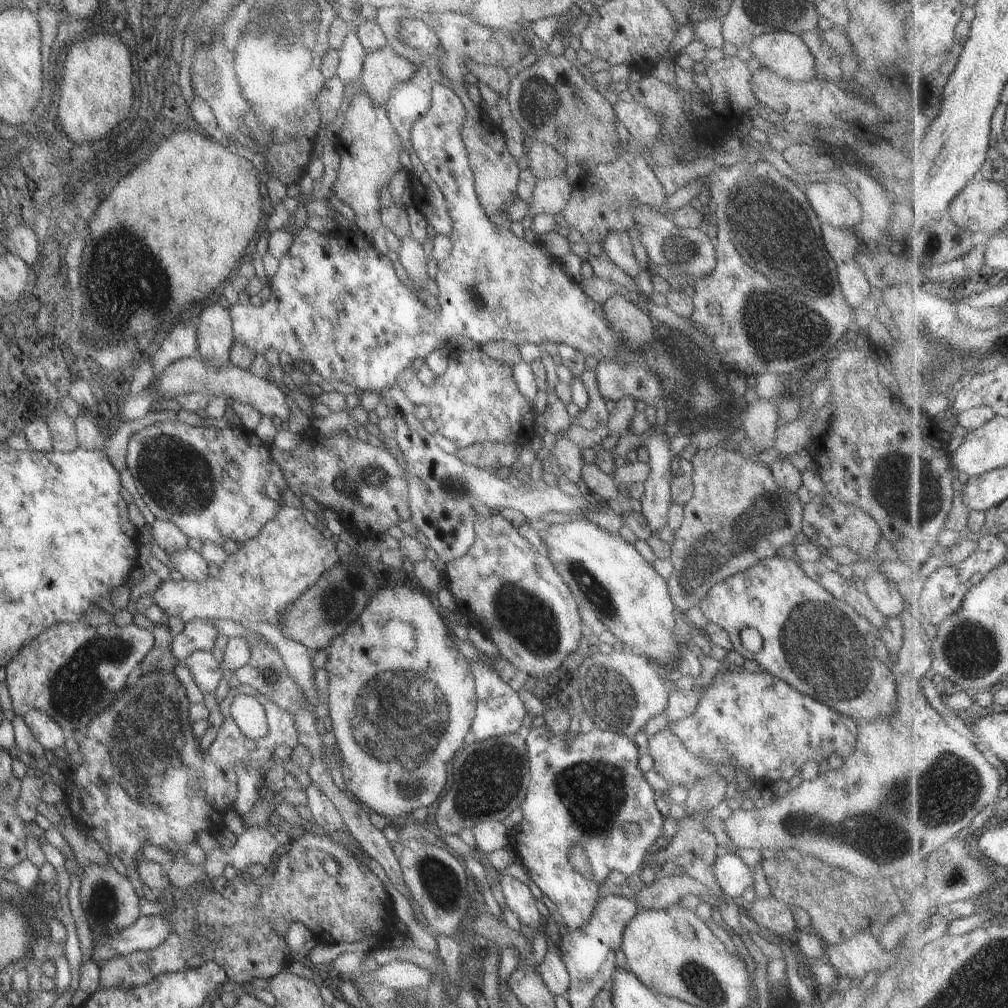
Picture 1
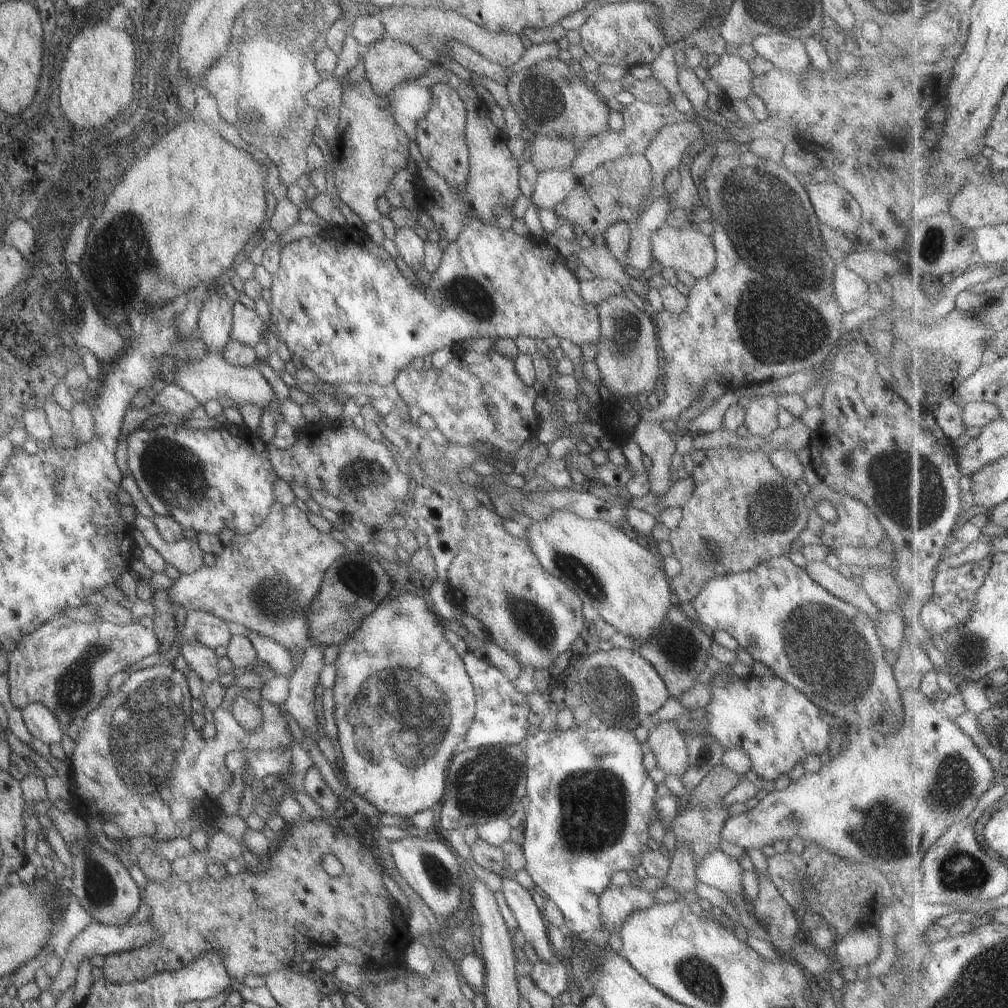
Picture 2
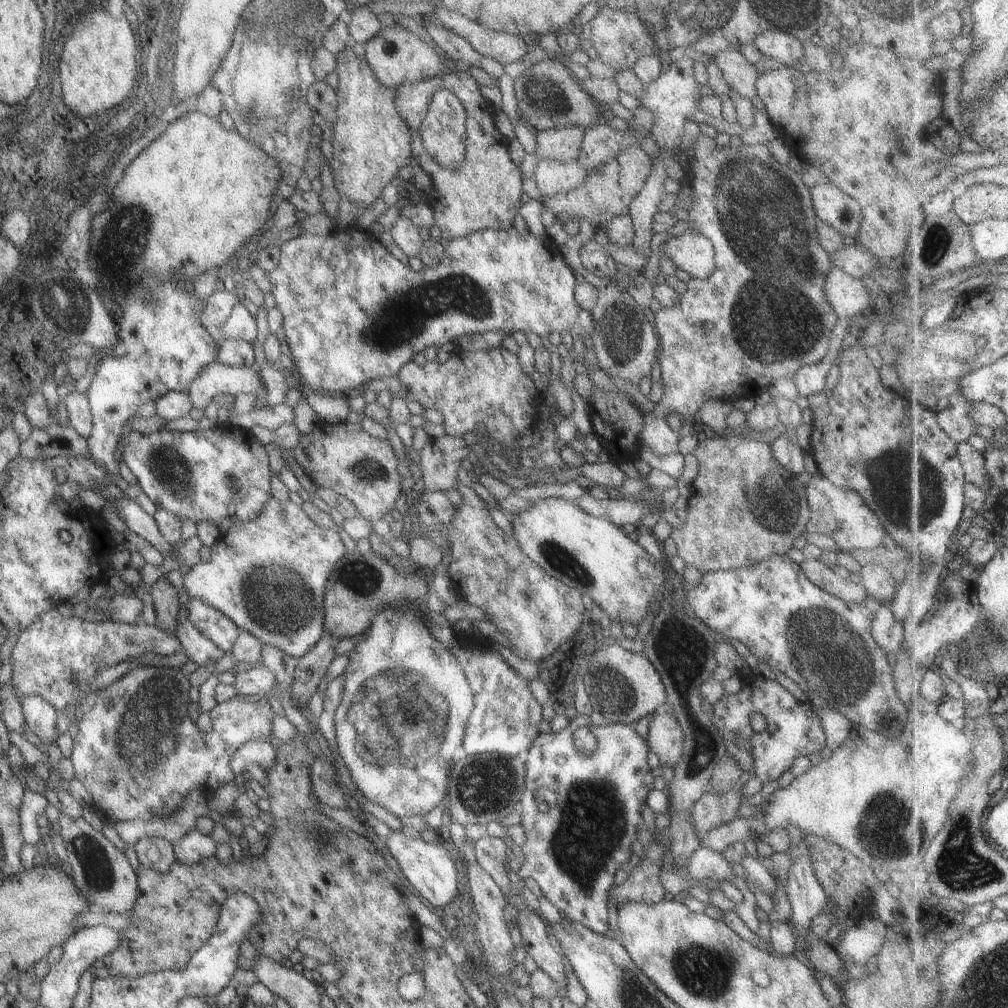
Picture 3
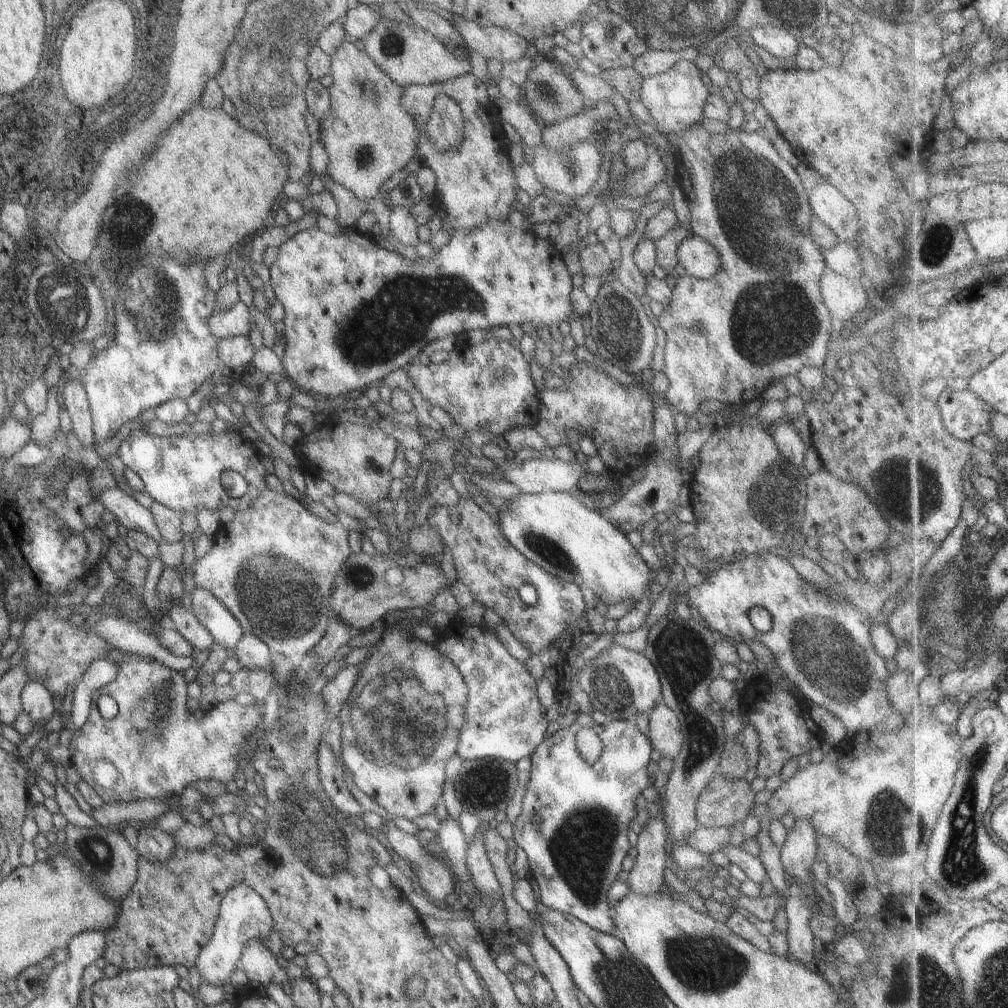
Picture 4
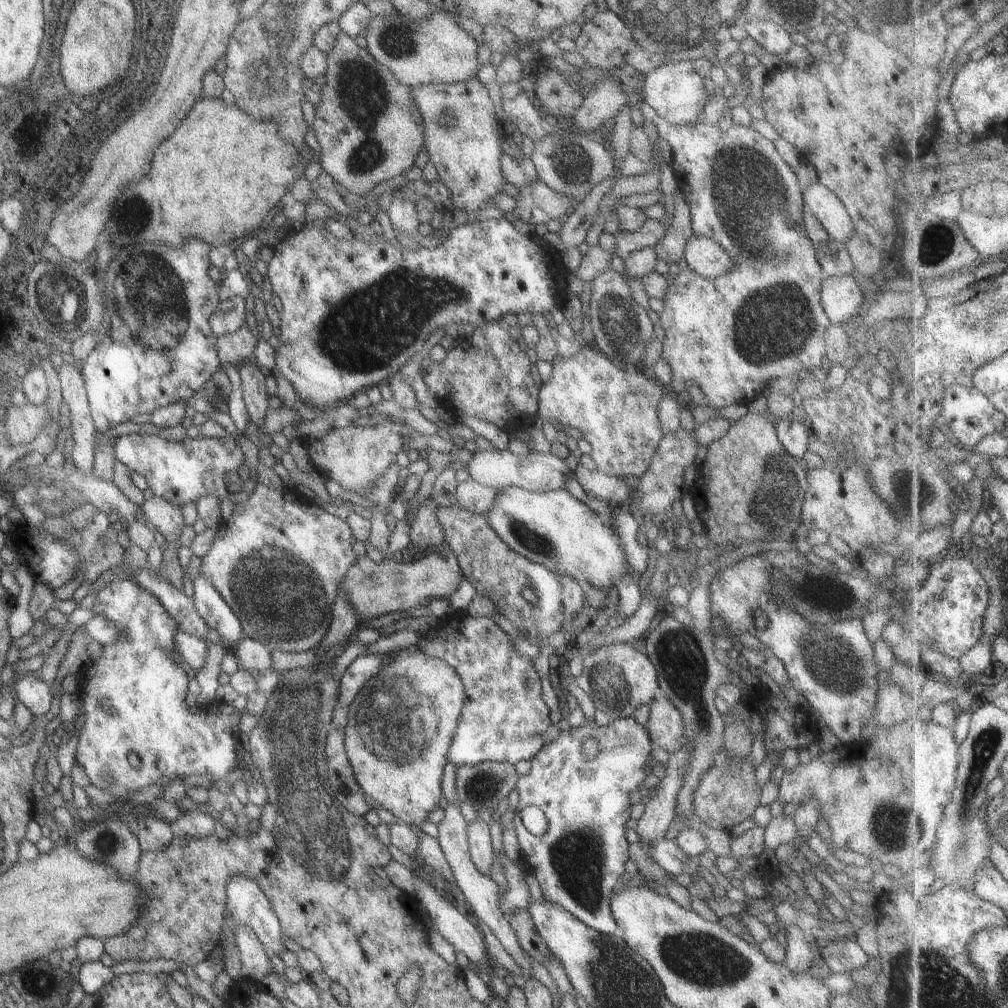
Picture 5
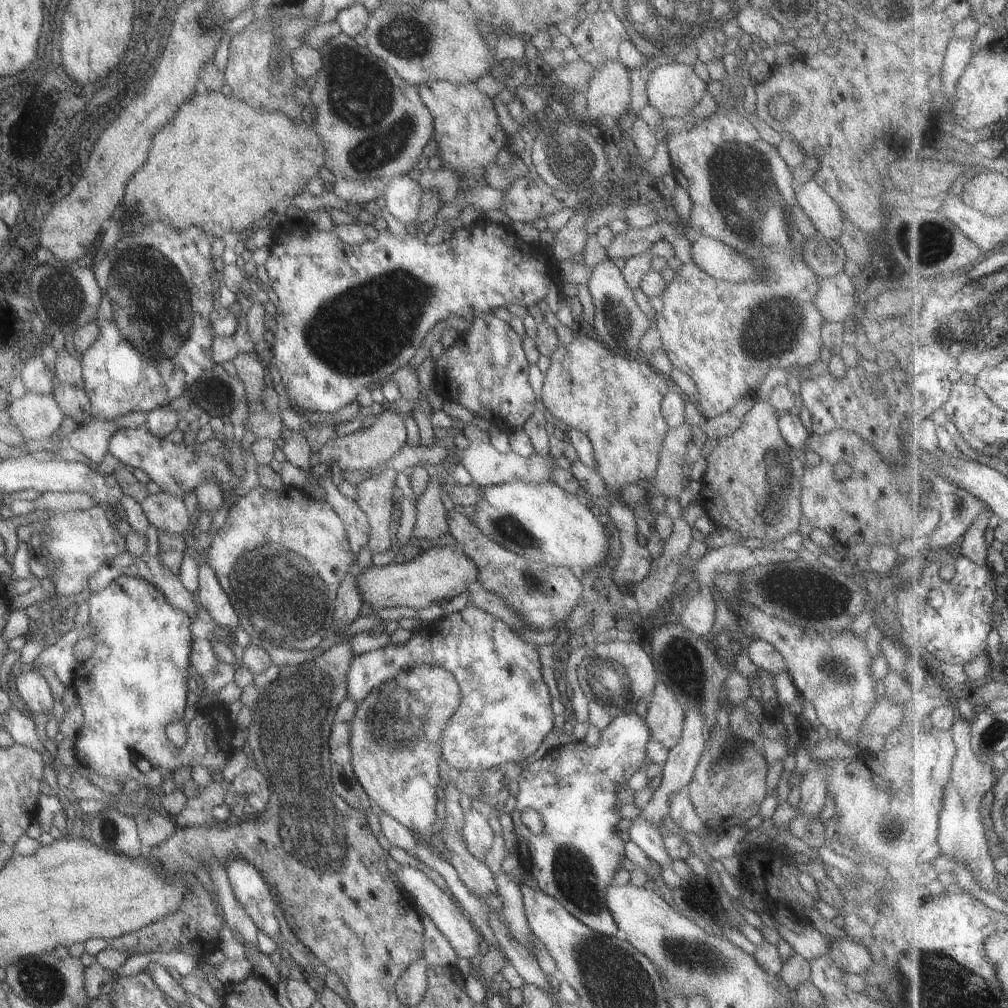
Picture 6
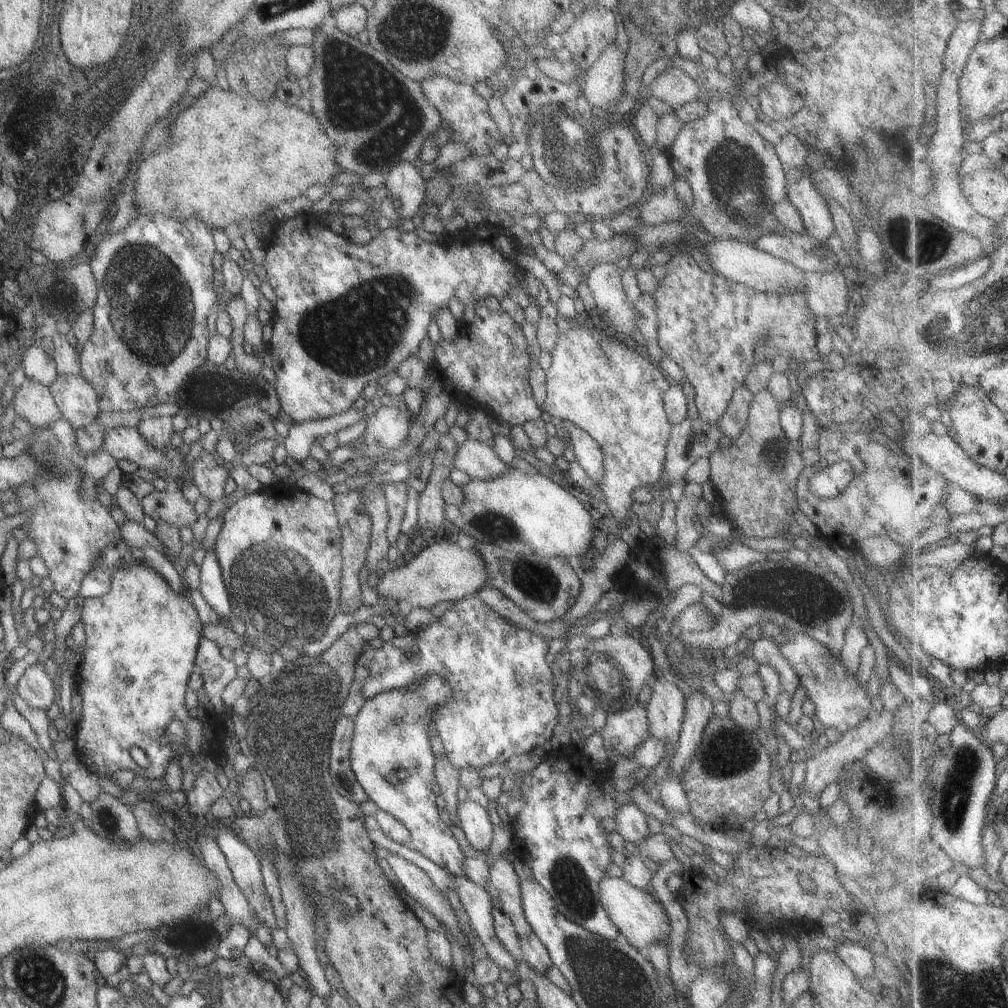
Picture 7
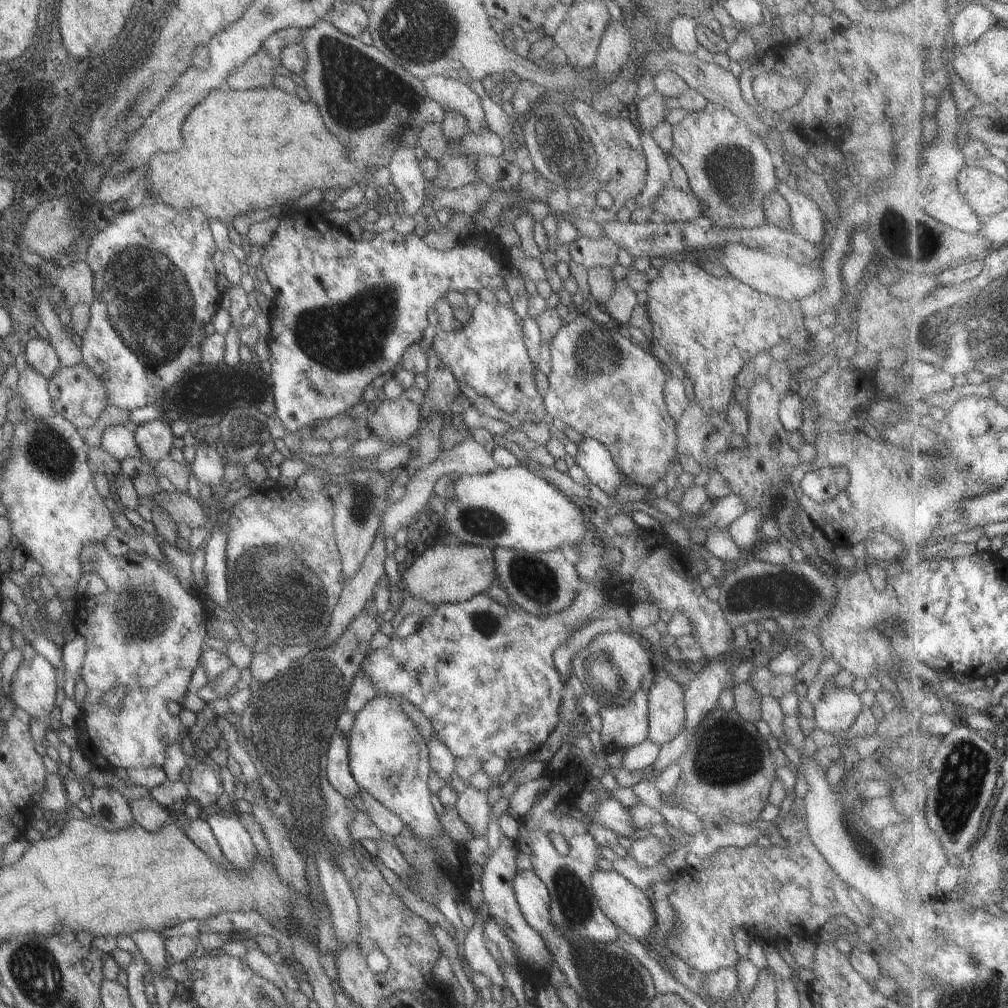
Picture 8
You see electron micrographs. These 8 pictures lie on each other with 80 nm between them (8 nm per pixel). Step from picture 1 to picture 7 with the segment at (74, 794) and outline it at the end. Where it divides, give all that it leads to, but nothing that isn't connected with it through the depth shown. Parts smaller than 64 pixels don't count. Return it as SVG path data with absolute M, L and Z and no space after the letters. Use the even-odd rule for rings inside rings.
M133 562L133 564L125 564L125 566L121 566L119 570L113 570L113 574L111 574L111 580L109 580L109 582L110 588L107 592L100 594L98 597L88 597L83 600L81 616L79 616L79 622L81 622L85 627L85 650L83 658L81 658L80 666L73 674L74 684L76 685L76 688L79 688L79 696L81 696L81 702L83 704L81 719L74 729L73 738L75 751L77 753L76 757L86 770L89 770L89 772L93 772L96 775L102 774L113 776L117 770L131 770L133 774L136 774L137 777L142 777L143 779L159 779L162 777L163 772L165 772L167 762L169 762L169 760L173 760L173 758L180 758L183 752L189 752L189 755L193 760L196 758L203 758L204 756L203 753L206 746L200 733L202 730L202 722L196 718L189 718L188 712L184 706L184 695L185 690L187 690L188 677L190 676L195 664L195 650L197 650L197 646L199 646L199 640L202 639L201 631L203 624L201 624L195 610L195 606L193 606L188 596L173 592L173 588L171 588L171 586L169 586L169 584L165 582L159 574L157 574L157 572L153 572L151 568L147 568L147 566L143 566L143 564ZM173 720L180 721L184 726L187 739L183 740L182 743L169 743L168 740L165 739L165 729L169 722ZM132 746L142 750L145 758L147 758L147 766L145 768L139 767L132 760L129 752Z

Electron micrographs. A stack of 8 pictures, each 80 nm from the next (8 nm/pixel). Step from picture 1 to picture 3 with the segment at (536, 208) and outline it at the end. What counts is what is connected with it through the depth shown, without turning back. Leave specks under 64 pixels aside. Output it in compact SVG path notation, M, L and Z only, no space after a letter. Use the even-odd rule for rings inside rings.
M551 159L537 161L533 180L539 194L543 198L565 194L580 186L581 181L589 174L577 160L560 163Z

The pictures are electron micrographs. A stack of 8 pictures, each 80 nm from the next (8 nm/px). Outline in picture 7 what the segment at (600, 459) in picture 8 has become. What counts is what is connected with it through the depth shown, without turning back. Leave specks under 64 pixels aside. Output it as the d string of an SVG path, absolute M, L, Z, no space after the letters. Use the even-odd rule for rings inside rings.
M564 422L565 434L573 452L574 462L595 482L599 487L603 480L603 454L595 440L575 428L571 422Z

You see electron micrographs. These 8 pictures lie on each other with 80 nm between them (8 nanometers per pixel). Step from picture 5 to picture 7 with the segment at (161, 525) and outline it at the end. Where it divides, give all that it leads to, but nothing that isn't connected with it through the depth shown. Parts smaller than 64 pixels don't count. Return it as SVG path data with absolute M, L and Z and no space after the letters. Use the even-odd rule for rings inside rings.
M170 488L165 492L149 492L140 499L143 515L153 520L163 520L175 528L191 527L197 520L194 504L189 503L179 488Z

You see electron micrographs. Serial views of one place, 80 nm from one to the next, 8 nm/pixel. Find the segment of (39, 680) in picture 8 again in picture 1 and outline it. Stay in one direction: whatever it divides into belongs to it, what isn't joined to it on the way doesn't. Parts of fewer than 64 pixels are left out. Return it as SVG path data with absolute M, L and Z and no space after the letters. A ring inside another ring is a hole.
M28 710L22 716L25 726L31 732L32 737L45 749L55 750L63 746L63 733L61 727L55 724L51 718L43 714L40 710Z

